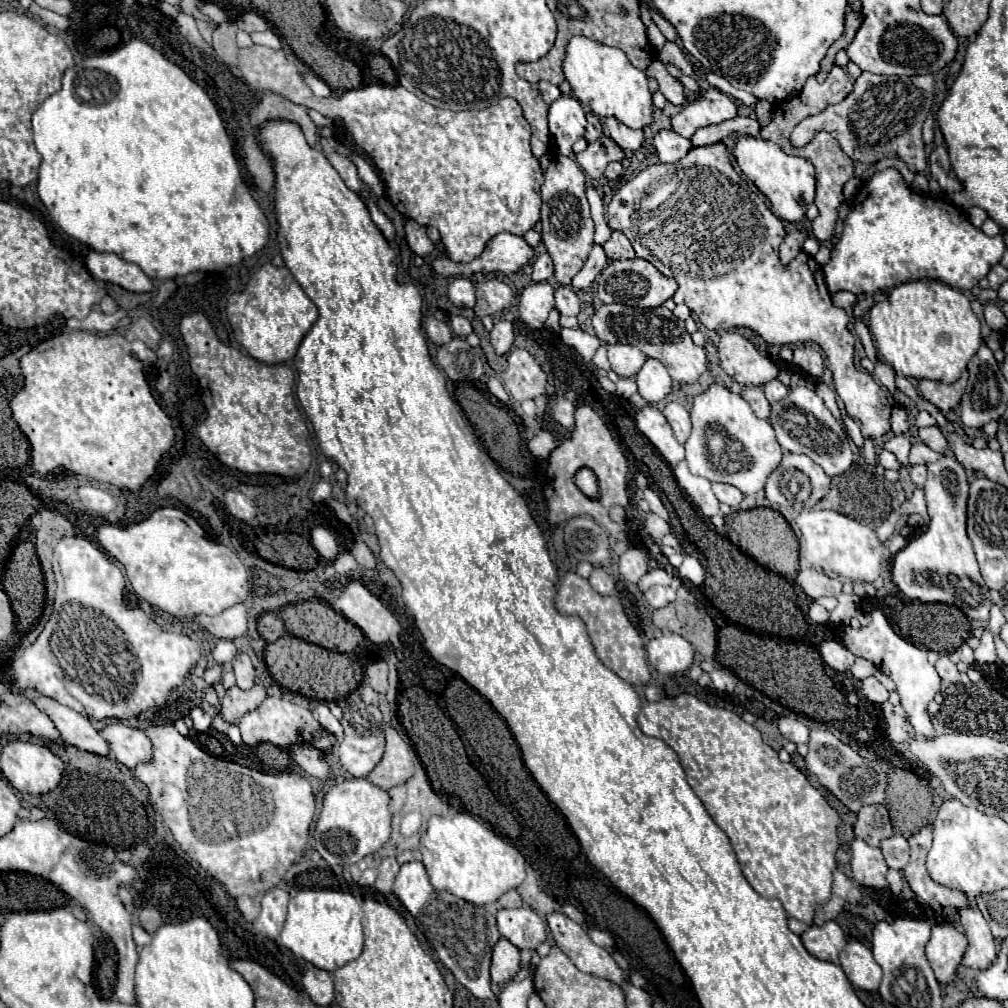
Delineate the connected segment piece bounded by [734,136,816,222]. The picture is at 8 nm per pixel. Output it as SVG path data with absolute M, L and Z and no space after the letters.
M740 138L736 142L734 156L742 168L742 172L752 180L758 190L770 200L772 212L778 218L784 218L788 222L800 222L806 216L806 206L814 202L814 166L806 162L804 158L788 156L780 150L778 144L760 140L760 138Z

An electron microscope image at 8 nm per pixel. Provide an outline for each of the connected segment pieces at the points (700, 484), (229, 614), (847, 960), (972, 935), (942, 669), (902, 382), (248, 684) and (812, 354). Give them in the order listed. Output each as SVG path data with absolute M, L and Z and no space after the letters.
M680 462L674 468L674 478L676 478L678 486L686 490L686 494L692 500L692 504L700 508L700 512L702 512L704 518L712 518L714 514L720 514L720 502L716 500L716 496L712 492L712 484L706 478L694 476L688 470L686 462Z
M234 604L232 608L224 610L218 616L204 616L198 614L194 618L200 626L204 626L210 634L214 634L216 638L226 638L226 640L234 640L242 634L246 634L248 622L246 622L246 608L244 604Z
M850 940L840 952L840 966L846 972L848 980L866 992L876 992L882 980L882 968L876 964L872 950L860 944L857 940Z
M962 908L958 912L960 912L960 922L964 928L964 934L968 936L968 948L966 948L960 964L964 968L984 970L996 960L996 940L990 932L990 926L984 920L984 916L976 910Z
M942 656L938 662L936 662L936 670L940 674L940 678L948 684L956 684L960 680L960 672L956 668L956 664L948 658L948 656Z
M896 376L896 386L898 386L898 390L900 390L902 394L906 394L908 398L912 398L912 400L918 400L918 398L920 398L916 384L914 384L912 380L908 380L908 378Z
M238 654L232 662L232 668L236 672L236 682L242 690L248 690L254 686L254 664L248 654Z
M796 346L794 348L794 360L796 366L800 366L804 372L808 372L812 378L820 378L824 372L824 360L818 350L812 350L808 346Z

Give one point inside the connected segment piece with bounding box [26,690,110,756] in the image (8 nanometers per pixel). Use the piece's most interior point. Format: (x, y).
(76, 729)

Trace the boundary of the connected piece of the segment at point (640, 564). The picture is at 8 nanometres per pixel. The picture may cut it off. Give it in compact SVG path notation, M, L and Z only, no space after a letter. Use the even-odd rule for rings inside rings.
M628 548L620 558L618 558L618 570L620 574L628 580L628 582L638 582L646 570L648 570L648 562L646 562L646 554L638 548Z

